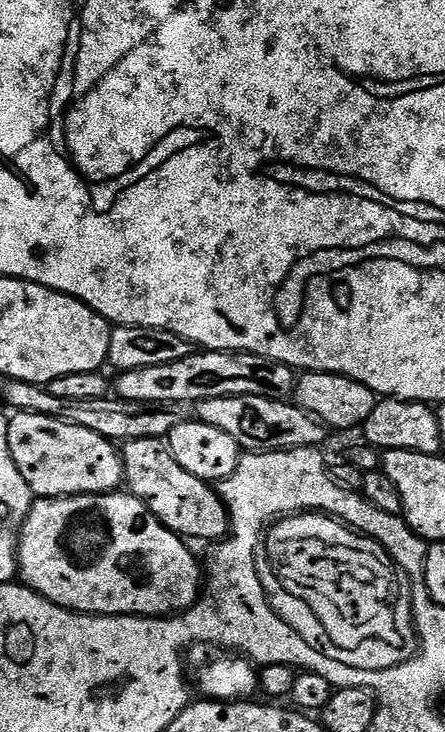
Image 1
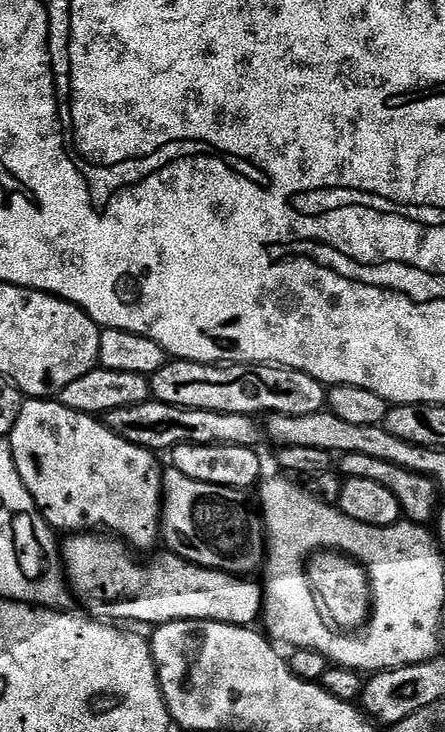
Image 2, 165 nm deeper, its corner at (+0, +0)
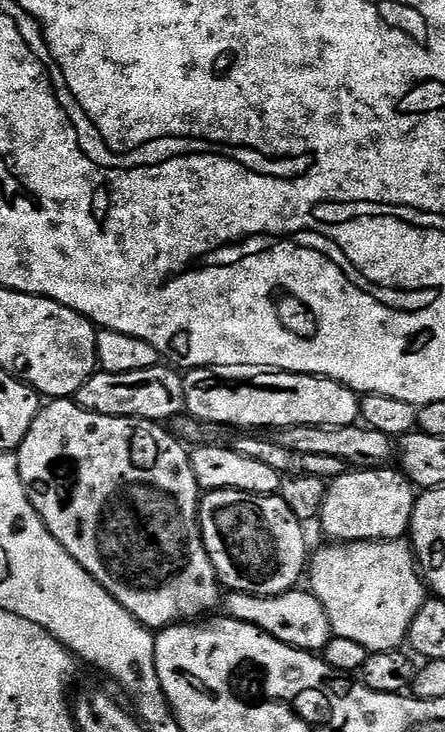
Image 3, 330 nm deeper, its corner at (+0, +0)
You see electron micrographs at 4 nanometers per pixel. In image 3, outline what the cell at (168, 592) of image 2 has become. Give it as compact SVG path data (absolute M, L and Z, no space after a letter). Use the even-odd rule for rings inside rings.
M293 590L283 592L277 596L251 596L241 592L228 592L223 597L222 608L234 620L241 620L243 624L252 624L255 628L273 636L278 642L300 648L303 652L313 654L323 653L324 647L332 639L332 627L326 618L326 610L318 598L314 598L311 591Z

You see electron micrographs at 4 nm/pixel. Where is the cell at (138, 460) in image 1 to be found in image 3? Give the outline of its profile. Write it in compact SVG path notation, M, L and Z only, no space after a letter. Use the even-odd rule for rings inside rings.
M238 490L204 492L200 498L200 534L216 578L228 592L251 596L277 596L293 591L301 583L310 563L310 548L304 537L305 525L286 506L280 495L259 496Z

